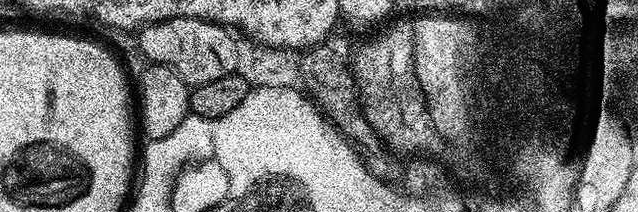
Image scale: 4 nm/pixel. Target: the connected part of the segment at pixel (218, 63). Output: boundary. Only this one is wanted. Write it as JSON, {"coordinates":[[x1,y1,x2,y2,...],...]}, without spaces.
{"coordinates":[[176,17,148,23,137,35,143,57,150,59,146,61,172,69,187,85,220,81,236,72,239,59,236,57,235,32,227,26,211,23,209,19]]}

